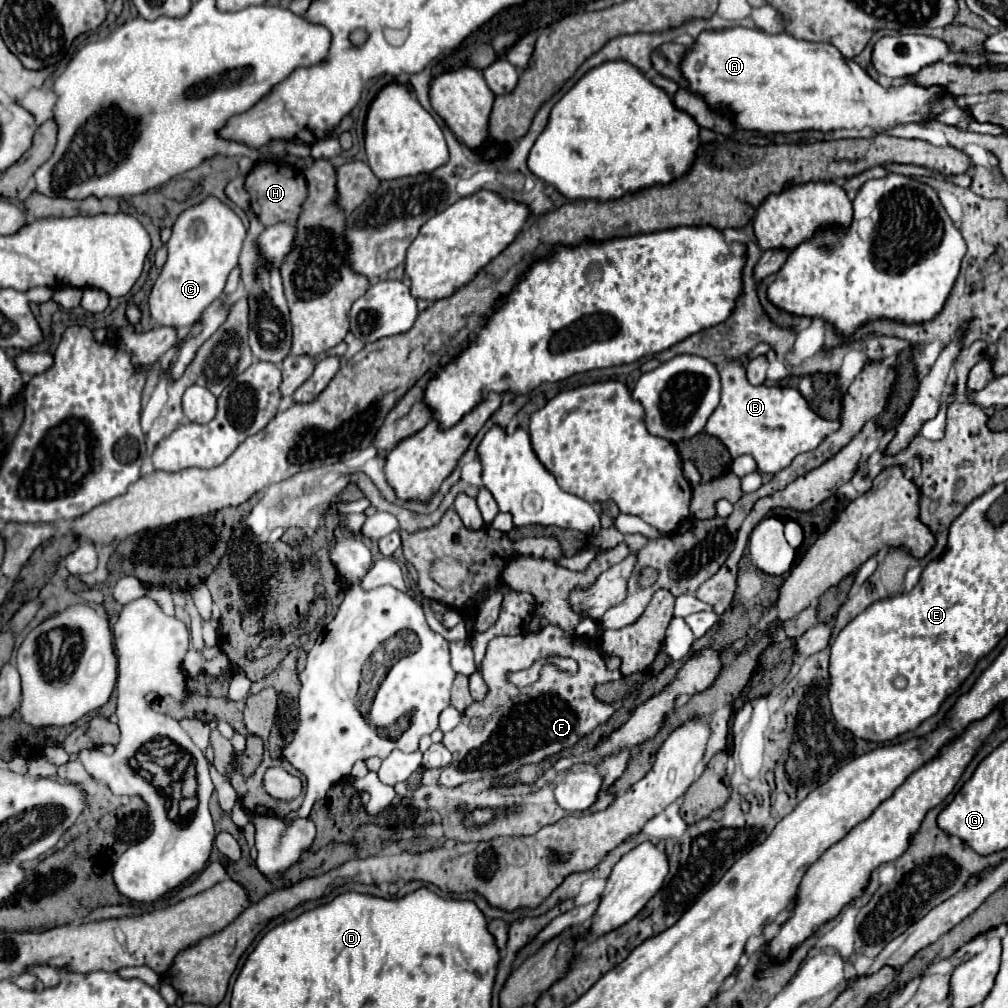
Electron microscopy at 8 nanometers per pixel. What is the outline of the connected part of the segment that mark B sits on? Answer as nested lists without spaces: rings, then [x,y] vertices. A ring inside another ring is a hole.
[[[739,360],[717,366],[721,372],[721,402],[707,420],[705,432],[717,436],[733,458],[749,454],[755,458],[759,472],[781,472],[791,460],[819,446],[823,438],[839,428],[839,422],[819,418],[795,388],[751,386],[745,378],[745,366]]]

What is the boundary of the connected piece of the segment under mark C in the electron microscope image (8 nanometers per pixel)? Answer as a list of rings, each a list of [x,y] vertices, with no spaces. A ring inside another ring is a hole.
[[[207,198],[203,204],[185,210],[173,224],[173,234],[167,242],[169,258],[149,292],[153,322],[175,330],[197,322],[197,316],[223,294],[227,276],[239,262],[245,234],[241,218],[217,198]]]

